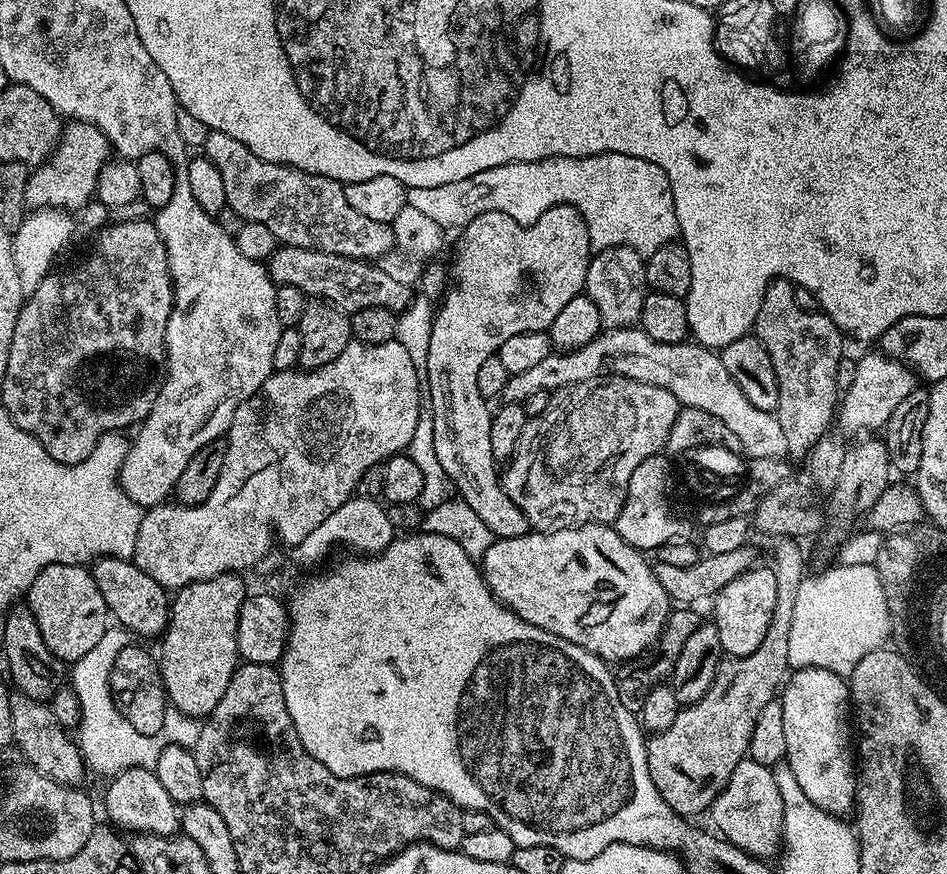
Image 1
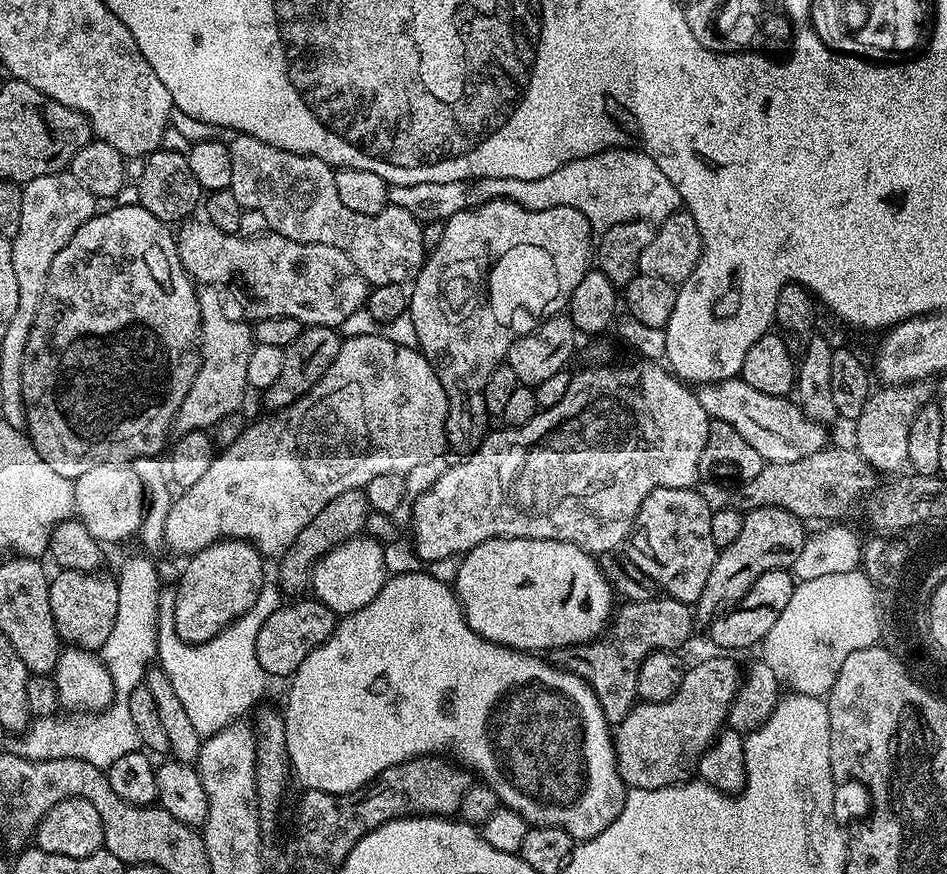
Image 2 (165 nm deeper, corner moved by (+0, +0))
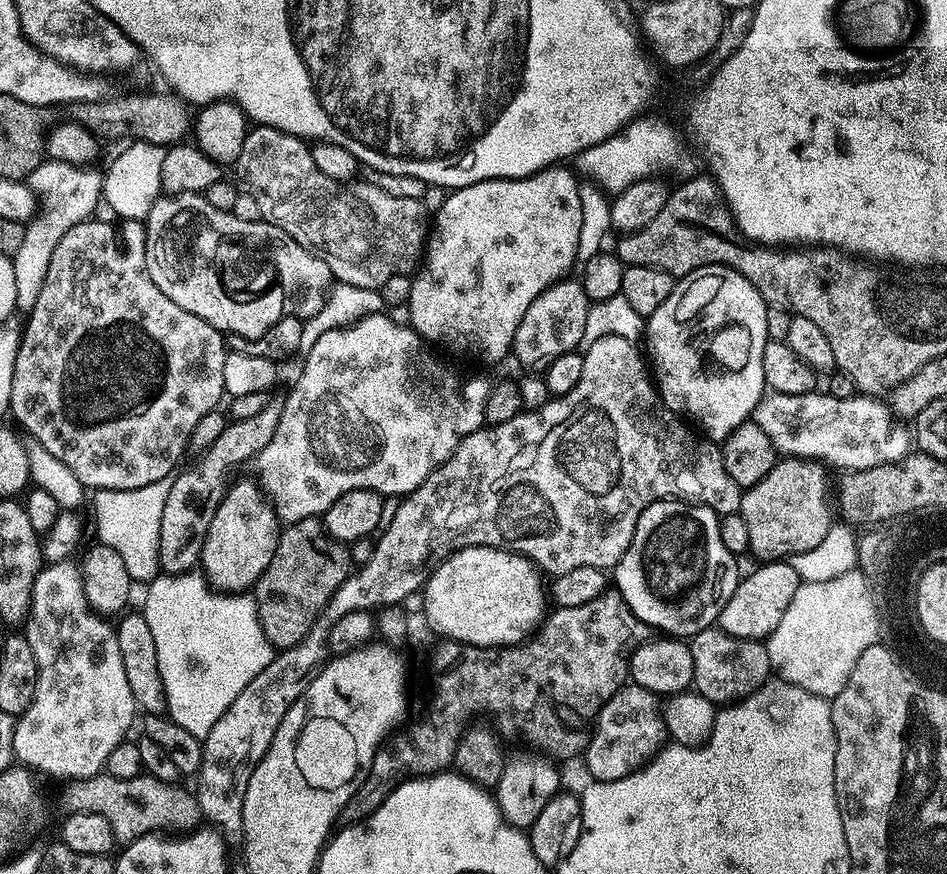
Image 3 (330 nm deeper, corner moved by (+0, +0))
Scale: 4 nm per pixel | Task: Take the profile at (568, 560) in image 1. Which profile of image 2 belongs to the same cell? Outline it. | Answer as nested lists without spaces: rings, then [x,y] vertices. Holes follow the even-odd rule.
[[[502,538],[482,542],[463,553],[456,569],[454,591],[470,630],[492,644],[516,648],[519,652],[544,654],[547,648],[589,644],[603,633],[614,615],[612,584],[605,579],[599,559],[561,540]]]

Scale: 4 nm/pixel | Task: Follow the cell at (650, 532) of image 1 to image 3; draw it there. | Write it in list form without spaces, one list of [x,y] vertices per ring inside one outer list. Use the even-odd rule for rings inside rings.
[[[655,500],[650,506],[646,506],[646,510],[642,510],[642,514],[638,518],[638,526],[634,530],[634,538],[630,542],[626,554],[622,554],[622,558],[616,563],[614,588],[620,593],[626,606],[630,606],[632,613],[642,622],[646,622],[649,629],[661,628],[664,631],[661,633],[672,638],[690,638],[702,630],[713,627],[719,621],[722,606],[726,606],[726,602],[730,602],[730,594],[734,594],[734,590],[740,585],[742,579],[742,571],[740,572],[739,566],[736,565],[739,564],[737,557],[733,556],[730,550],[726,550],[725,544],[720,540],[719,525],[720,517],[716,515],[714,510],[710,510],[704,504],[693,504],[687,500]]]

